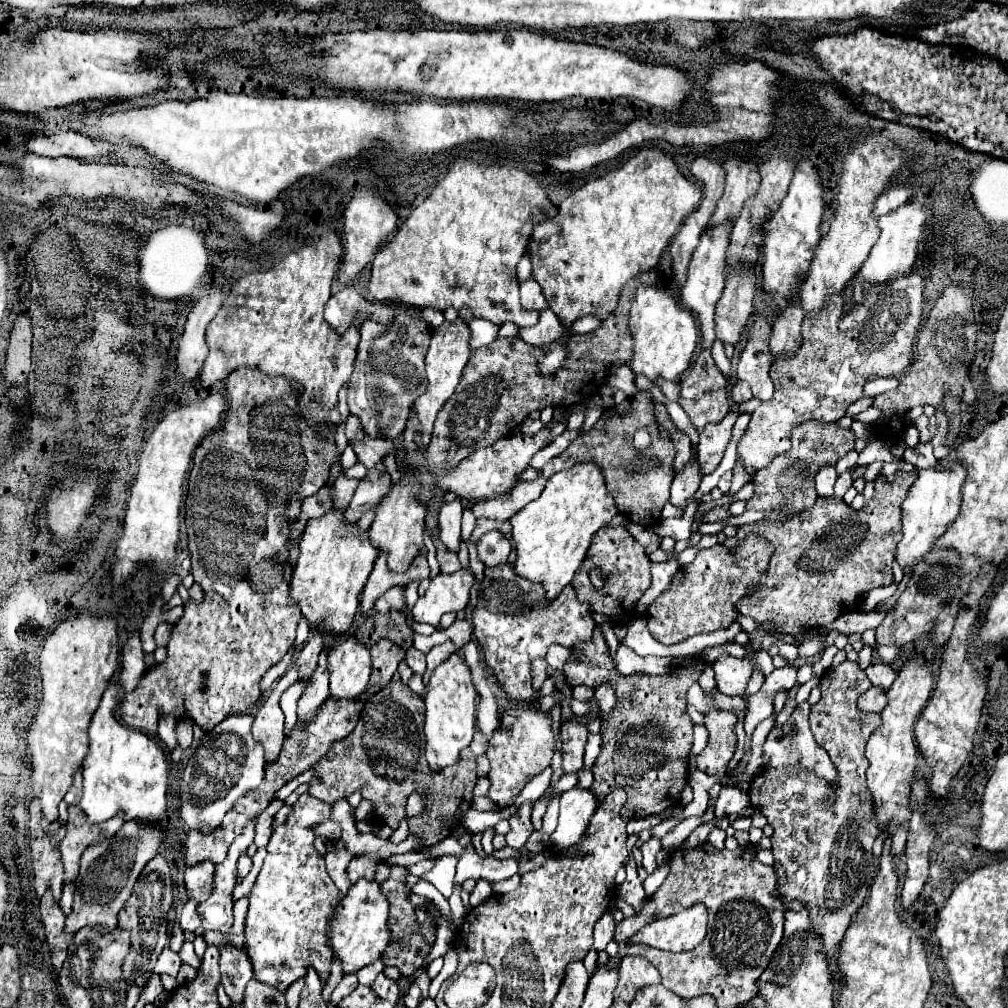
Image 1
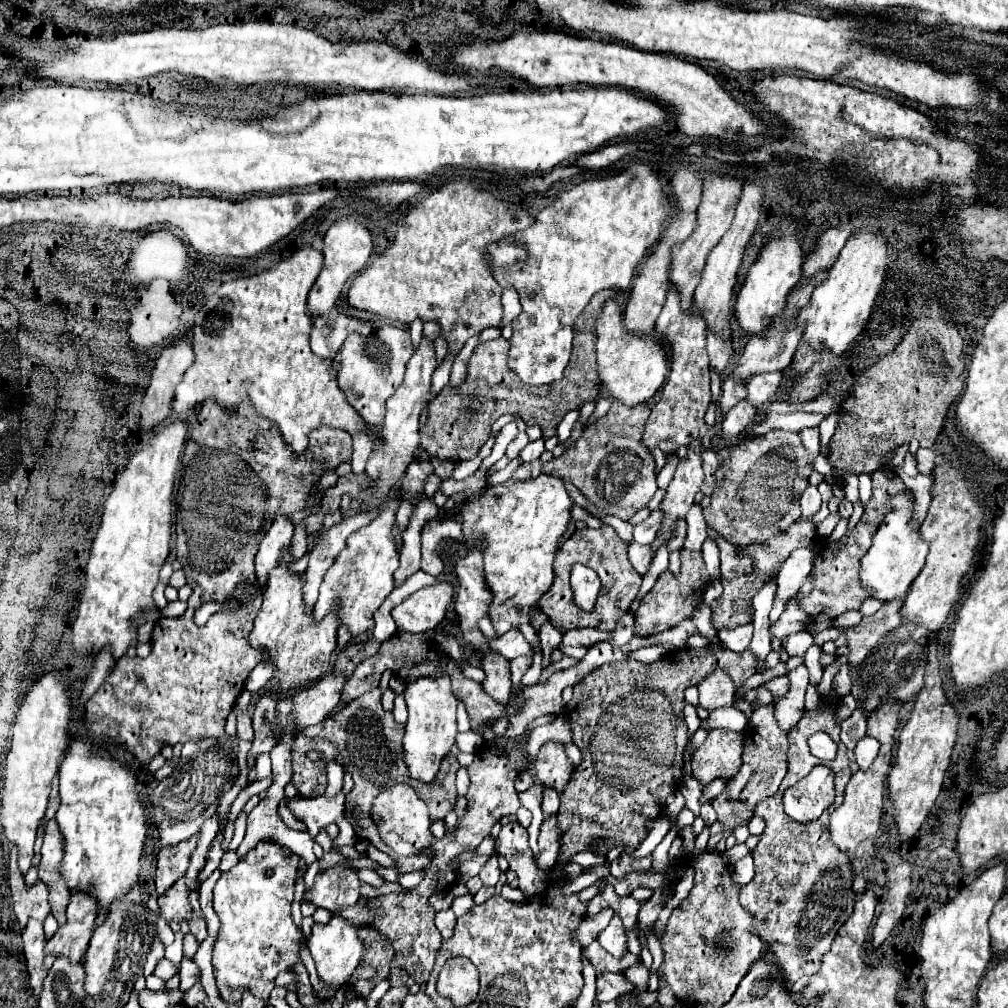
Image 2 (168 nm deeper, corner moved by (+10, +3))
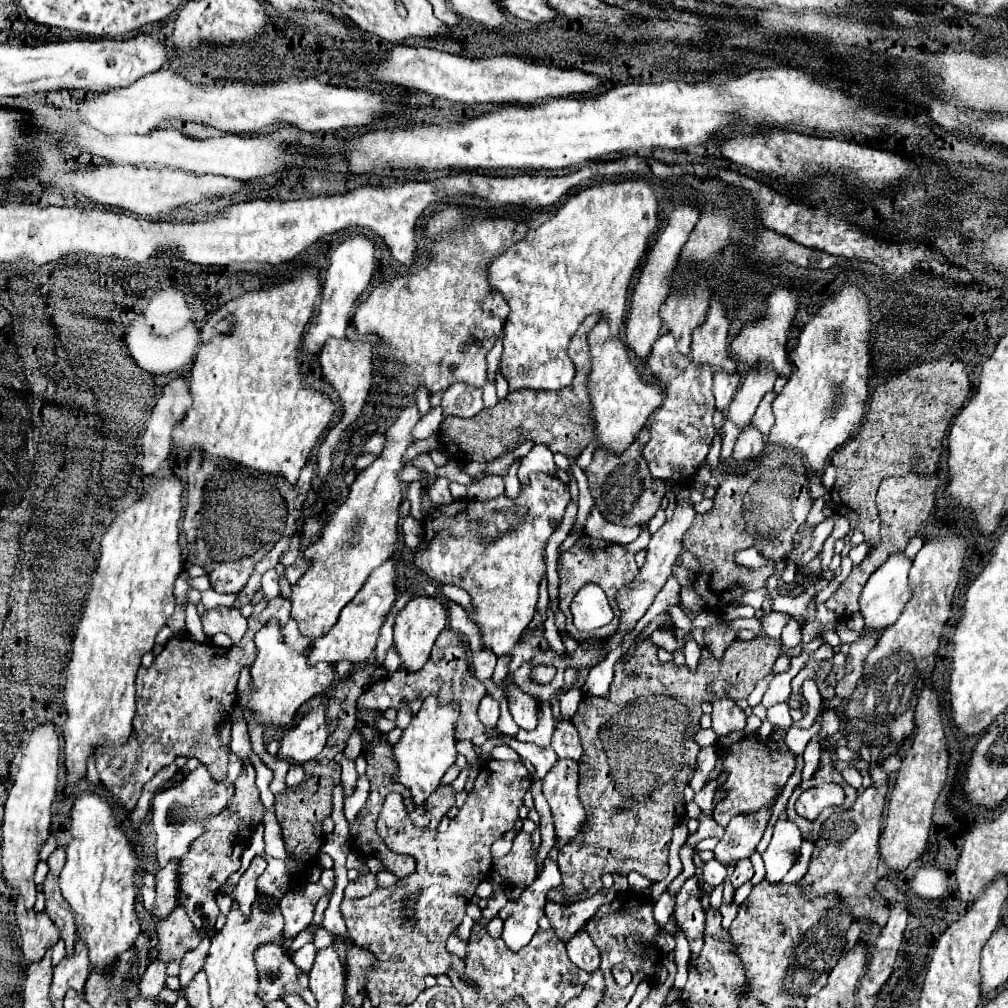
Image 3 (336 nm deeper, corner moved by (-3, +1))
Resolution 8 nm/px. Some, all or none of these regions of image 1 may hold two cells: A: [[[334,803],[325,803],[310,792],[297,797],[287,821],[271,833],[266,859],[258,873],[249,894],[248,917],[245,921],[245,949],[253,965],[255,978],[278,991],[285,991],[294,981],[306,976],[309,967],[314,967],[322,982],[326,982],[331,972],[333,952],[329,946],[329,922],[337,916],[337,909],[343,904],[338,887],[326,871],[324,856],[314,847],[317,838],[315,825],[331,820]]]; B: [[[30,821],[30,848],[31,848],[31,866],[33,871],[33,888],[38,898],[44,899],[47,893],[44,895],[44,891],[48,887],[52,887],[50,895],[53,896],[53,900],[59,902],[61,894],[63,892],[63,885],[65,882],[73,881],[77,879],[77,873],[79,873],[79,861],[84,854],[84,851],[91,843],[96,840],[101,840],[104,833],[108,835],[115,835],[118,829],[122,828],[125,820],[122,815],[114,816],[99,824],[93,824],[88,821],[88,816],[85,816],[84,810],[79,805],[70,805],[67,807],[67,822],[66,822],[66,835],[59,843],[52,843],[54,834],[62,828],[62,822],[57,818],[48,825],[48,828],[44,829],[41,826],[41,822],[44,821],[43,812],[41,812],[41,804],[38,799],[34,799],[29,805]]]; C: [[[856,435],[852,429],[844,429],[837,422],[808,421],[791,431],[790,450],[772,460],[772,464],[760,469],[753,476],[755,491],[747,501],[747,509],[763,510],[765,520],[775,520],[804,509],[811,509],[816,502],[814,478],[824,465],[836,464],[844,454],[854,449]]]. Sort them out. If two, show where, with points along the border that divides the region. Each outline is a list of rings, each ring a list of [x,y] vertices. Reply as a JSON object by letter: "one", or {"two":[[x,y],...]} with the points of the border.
{"A":"one","B":{"two":[[59,843],[60,859],[64,867],[62,876],[64,882]]},"C":"one"}

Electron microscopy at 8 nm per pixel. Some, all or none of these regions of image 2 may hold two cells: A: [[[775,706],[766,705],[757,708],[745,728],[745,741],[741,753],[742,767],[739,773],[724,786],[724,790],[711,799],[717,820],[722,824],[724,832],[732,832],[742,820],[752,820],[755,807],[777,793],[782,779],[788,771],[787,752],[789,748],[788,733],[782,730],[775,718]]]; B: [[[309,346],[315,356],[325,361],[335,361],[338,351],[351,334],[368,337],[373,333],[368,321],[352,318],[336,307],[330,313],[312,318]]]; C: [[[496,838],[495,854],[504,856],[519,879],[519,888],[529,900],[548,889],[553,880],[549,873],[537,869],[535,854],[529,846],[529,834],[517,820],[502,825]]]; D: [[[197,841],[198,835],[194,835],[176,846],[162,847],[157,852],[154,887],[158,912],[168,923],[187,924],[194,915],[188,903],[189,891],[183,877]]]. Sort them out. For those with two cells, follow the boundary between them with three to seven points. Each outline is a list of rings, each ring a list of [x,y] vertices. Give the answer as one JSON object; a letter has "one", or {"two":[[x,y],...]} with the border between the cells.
{"A":"one","B":"one","C":"one","D":{"two":[[182,877],[165,892],[157,896]]}}

